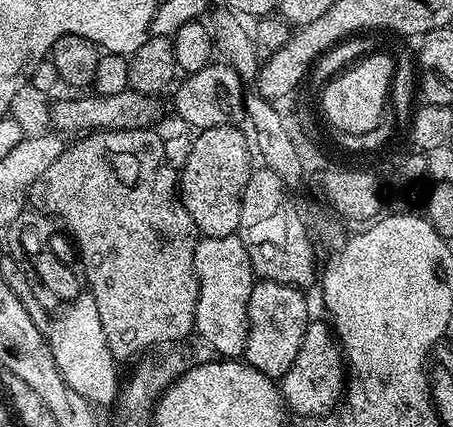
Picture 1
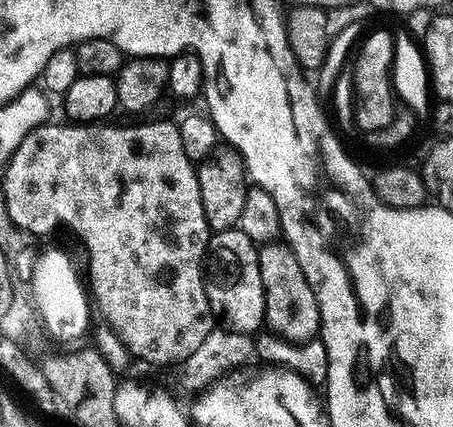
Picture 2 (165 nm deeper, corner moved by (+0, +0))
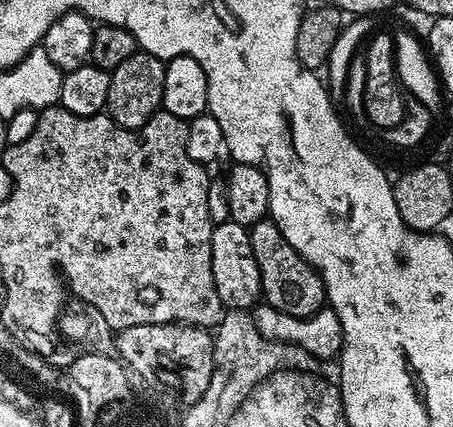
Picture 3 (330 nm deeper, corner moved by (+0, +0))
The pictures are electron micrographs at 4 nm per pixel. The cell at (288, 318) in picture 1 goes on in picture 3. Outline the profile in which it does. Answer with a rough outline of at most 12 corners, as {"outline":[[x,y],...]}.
{"outline":[[271,218],[251,225],[260,291],[282,314],[325,307],[324,280]]}

